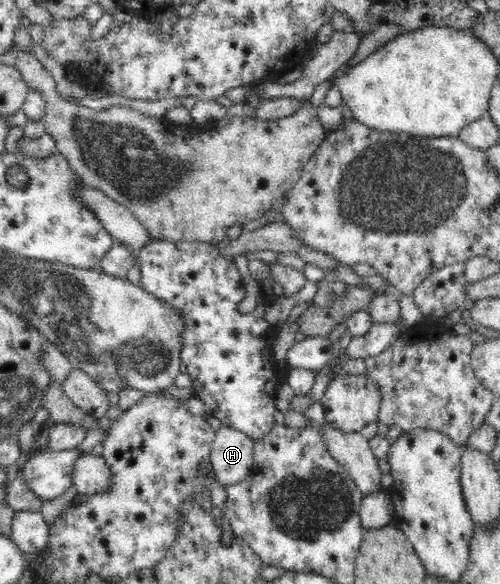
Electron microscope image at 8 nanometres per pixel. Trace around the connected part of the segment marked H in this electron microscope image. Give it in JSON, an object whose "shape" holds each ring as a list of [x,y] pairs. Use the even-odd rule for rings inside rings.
{"shape":[[[222,425],[216,431],[210,461],[219,485],[247,482],[254,465],[254,440],[242,431]]]}

